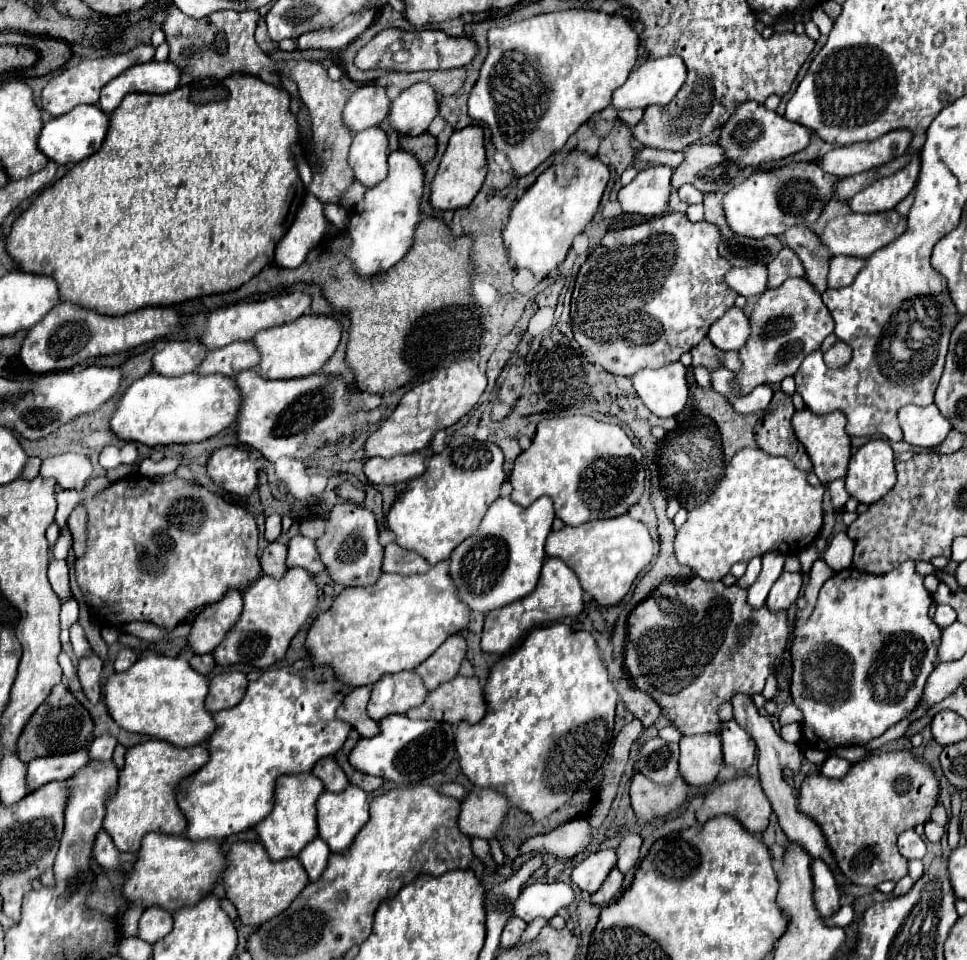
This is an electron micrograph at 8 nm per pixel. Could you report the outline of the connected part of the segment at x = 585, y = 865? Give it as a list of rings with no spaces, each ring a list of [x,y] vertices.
[[[616,850],[594,852],[572,870],[570,874],[572,884],[576,884],[582,892],[594,894],[602,886],[614,864],[616,864]]]

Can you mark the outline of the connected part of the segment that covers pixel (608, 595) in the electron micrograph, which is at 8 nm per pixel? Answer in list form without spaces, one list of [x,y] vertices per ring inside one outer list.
[[[622,514],[620,518],[586,522],[576,528],[564,526],[558,532],[550,532],[546,538],[546,556],[566,562],[576,572],[584,592],[588,592],[600,606],[614,606],[626,596],[636,576],[650,566],[654,542],[642,522]]]

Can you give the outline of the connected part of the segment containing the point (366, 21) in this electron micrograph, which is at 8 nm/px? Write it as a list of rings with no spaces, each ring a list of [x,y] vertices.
[[[368,6],[364,12],[347,16],[342,23],[332,28],[322,28],[316,32],[302,34],[298,38],[298,50],[330,48],[338,52],[363,33],[372,23],[372,18],[374,18],[374,6]]]

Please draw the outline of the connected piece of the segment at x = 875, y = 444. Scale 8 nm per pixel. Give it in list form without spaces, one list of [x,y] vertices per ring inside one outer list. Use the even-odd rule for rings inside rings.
[[[876,438],[866,442],[850,460],[846,490],[862,504],[880,500],[896,484],[896,458],[888,440]]]

